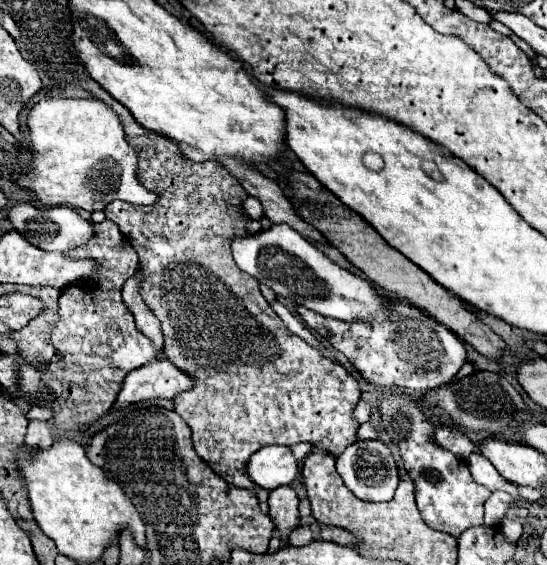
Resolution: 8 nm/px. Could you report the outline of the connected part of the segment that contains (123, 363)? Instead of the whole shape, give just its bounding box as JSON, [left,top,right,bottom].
[16,220,160,438]

